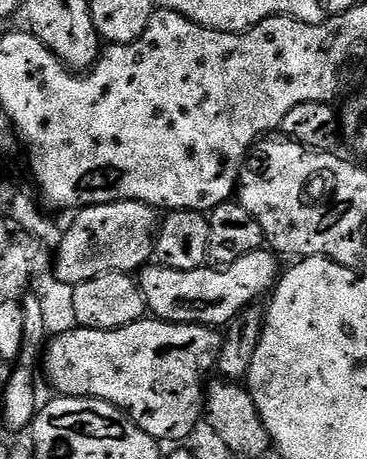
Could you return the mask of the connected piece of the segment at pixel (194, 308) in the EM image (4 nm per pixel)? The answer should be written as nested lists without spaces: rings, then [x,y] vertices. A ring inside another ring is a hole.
[[[262,247],[251,251],[251,255],[243,255],[243,259],[239,259],[234,265],[224,267],[202,267],[191,271],[175,271],[168,269],[166,265],[150,263],[139,273],[141,294],[145,297],[148,312],[158,321],[173,321],[176,325],[224,327],[246,305],[252,305],[261,299],[257,297],[263,296],[262,298],[264,298],[276,286],[279,280],[279,268],[277,269],[276,260],[278,261],[278,258],[268,248]]]

